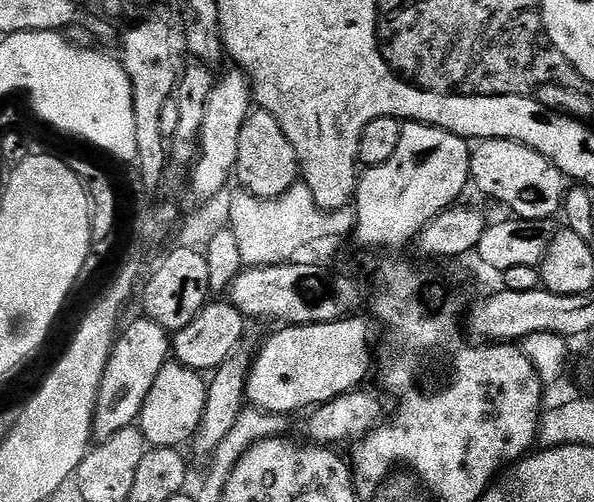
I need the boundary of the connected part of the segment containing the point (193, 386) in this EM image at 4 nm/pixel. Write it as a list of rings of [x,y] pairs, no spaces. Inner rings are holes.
[[[168,362],[157,374],[149,398],[139,415],[137,426],[153,448],[179,448],[199,431],[201,414],[205,414],[208,381],[200,373],[178,362]]]

